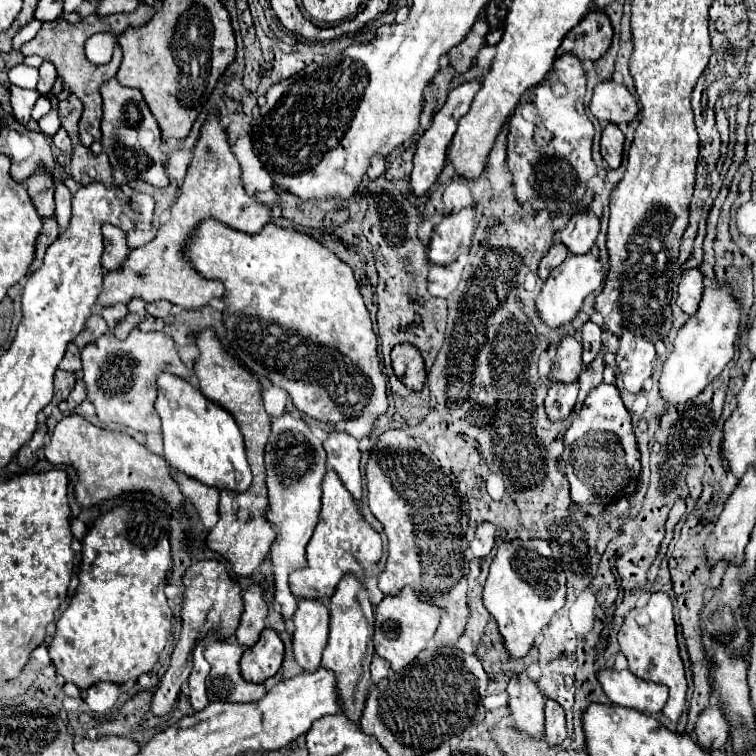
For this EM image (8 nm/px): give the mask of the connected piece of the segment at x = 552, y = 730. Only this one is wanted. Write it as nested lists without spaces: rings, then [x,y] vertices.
[[[548,699],[544,713],[546,713],[546,735],[544,735],[544,739],[550,745],[560,745],[566,739],[564,709],[560,709],[560,705],[556,705],[556,701]]]

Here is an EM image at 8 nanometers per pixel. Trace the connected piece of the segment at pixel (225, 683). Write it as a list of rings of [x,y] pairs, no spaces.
[[[208,641],[204,657],[210,663],[210,675],[206,679],[210,701],[248,703],[266,695],[264,685],[242,679],[238,665],[242,653],[244,651],[232,641]]]

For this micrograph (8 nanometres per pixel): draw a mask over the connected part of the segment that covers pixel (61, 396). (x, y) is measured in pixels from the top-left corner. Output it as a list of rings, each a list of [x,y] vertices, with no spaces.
[[[58,369],[56,375],[54,375],[54,399],[52,399],[52,403],[58,405],[60,401],[66,401],[70,391],[74,389],[74,383],[76,383],[76,375],[74,373]]]

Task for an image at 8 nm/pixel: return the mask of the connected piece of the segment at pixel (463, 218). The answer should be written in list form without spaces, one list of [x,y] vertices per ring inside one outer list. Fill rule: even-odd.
[[[464,207],[456,213],[444,215],[430,237],[430,261],[436,265],[448,265],[458,255],[468,253],[472,233],[476,227],[476,209]]]

